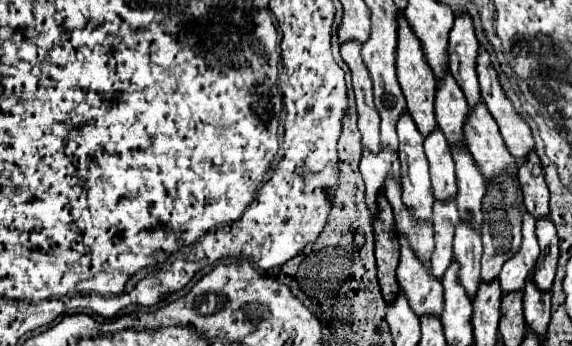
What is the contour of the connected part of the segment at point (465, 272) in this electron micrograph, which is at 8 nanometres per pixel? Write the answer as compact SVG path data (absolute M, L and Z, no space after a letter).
M459 223L455 231L455 243L453 243L453 255L459 263L459 283L463 285L469 299L475 297L479 289L479 261L481 261L481 237L469 223Z

